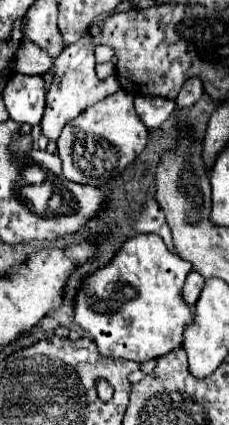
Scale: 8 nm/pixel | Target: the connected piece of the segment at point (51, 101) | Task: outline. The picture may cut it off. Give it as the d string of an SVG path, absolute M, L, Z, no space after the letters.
M85 41L85 45L65 47L61 57L55 59L55 79L53 79L53 85L47 93L47 109L45 109L45 115L41 121L41 133L49 141L57 141L63 127L71 119L75 119L79 113L83 113L83 109L103 101L105 97L113 95L119 89L121 89L121 85L115 77L99 79L95 75L95 55L93 55L93 45L89 41Z

